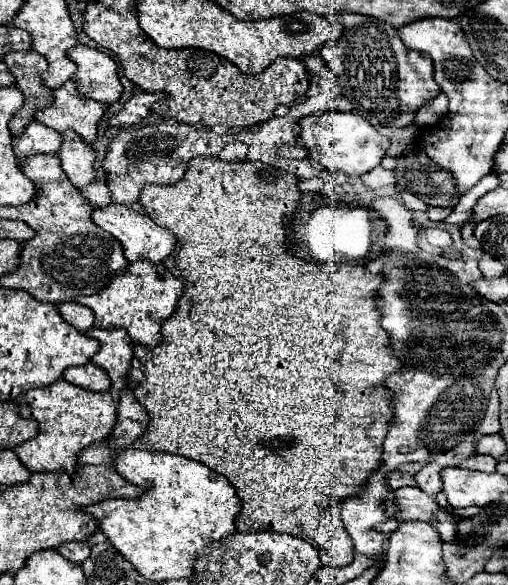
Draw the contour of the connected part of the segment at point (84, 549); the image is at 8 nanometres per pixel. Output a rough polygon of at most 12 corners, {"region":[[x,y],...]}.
{"region":[[86,541],[62,543],[60,551],[66,559],[82,563],[90,555]]}

